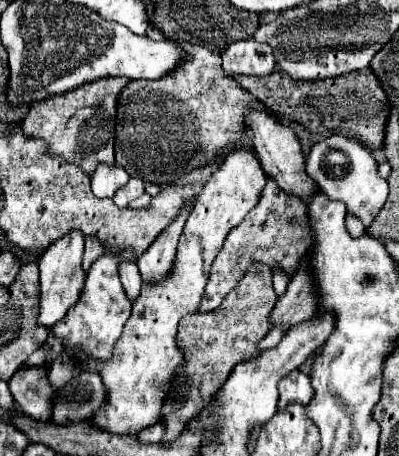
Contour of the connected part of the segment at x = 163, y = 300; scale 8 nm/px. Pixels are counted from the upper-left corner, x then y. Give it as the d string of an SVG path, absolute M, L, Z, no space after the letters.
M240 146L222 158L220 166L202 186L180 236L174 272L170 272L166 282L158 282L158 286L144 284L138 302L132 306L132 316L124 324L124 332L114 346L112 360L88 360L86 364L88 370L96 370L100 374L108 404L100 406L90 416L90 424L94 428L118 436L136 436L140 430L158 422L164 392L170 388L176 370L184 366L184 358L176 346L178 320L186 316L186 312L196 312L202 290L208 282L210 266L222 248L226 234L238 226L244 216L258 204L266 180L268 176L264 174L254 150L250 146Z

